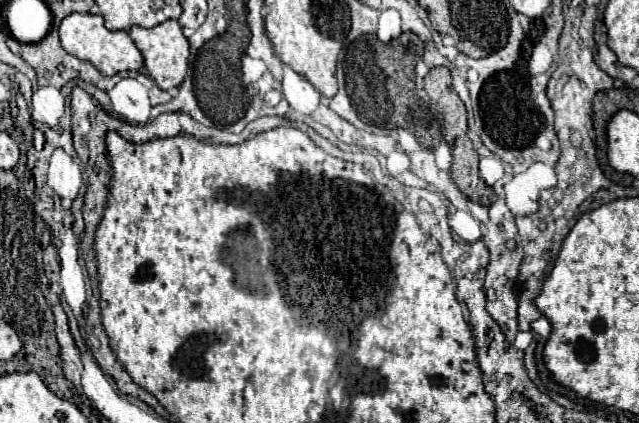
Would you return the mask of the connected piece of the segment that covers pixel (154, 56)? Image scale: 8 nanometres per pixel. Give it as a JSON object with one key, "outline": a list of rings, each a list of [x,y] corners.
{"outline":[[[168,19],[168,21],[152,27],[152,29],[134,25],[128,33],[130,33],[132,41],[136,43],[136,47],[140,49],[140,53],[144,57],[144,69],[148,71],[148,75],[154,79],[154,83],[160,89],[166,91],[166,89],[178,87],[184,81],[184,75],[186,75],[186,69],[188,69],[190,45],[188,45],[188,39],[184,37],[182,27],[176,19]]]}

